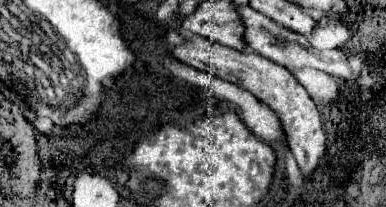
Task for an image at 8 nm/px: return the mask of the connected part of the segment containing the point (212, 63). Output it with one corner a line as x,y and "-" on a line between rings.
194,36
188,42
176,46
172,50
172,56
196,70
204,70
222,80
234,82
234,84
250,90
260,102
266,102
278,114
278,118
286,130
288,146
298,162
300,172
306,178
312,178
312,174
320,166
320,160
326,156
326,134
324,134
324,128
320,122
320,112
318,112
314,100
308,96
306,88
294,78
294,74
290,70
286,70
284,66
280,66
256,52
244,54
240,50
204,40
200,36
198,38

